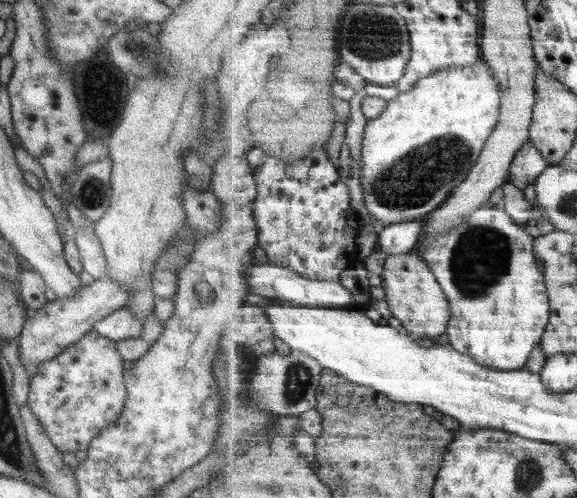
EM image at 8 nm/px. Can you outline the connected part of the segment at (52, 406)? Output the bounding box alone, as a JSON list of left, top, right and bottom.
[26,329,127,454]

